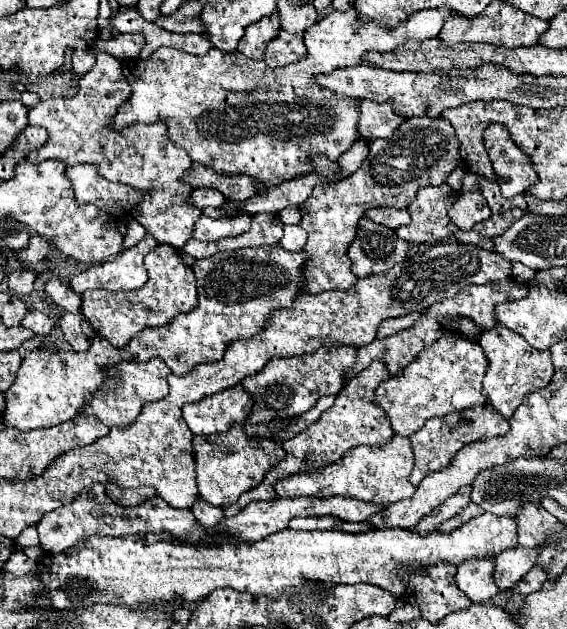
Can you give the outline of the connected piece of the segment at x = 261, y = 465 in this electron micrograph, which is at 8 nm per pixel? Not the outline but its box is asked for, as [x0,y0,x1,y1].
[191,422,285,508]

